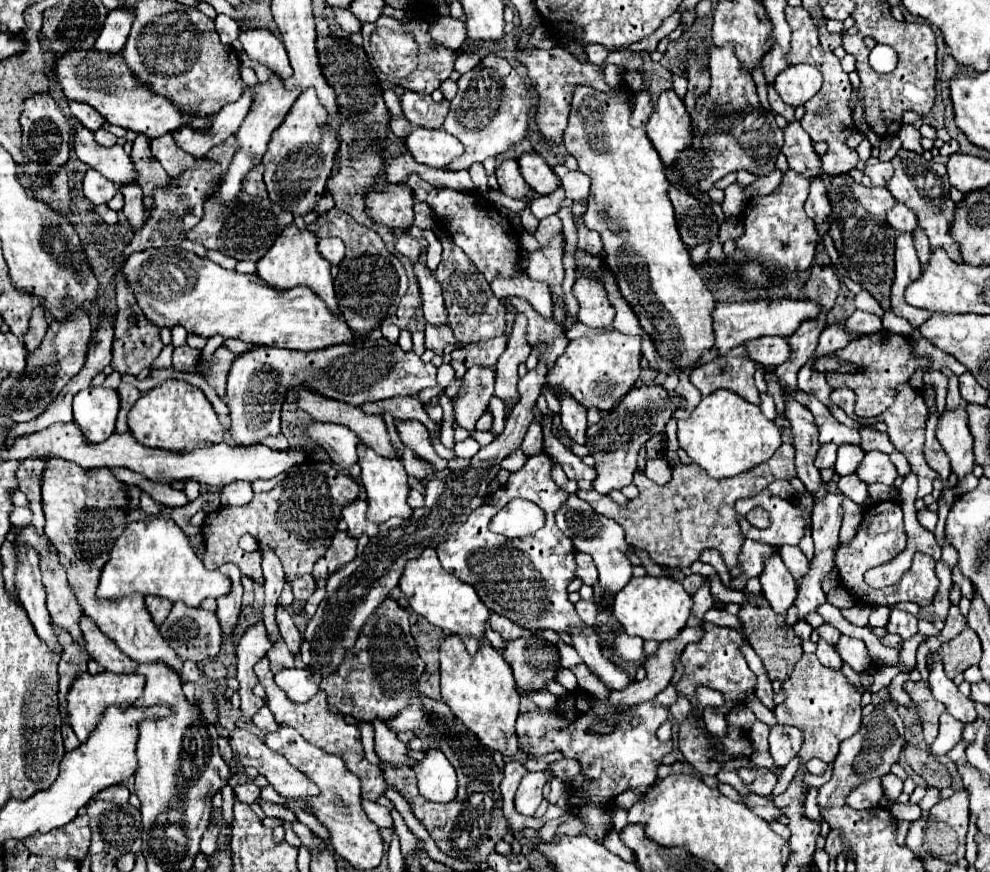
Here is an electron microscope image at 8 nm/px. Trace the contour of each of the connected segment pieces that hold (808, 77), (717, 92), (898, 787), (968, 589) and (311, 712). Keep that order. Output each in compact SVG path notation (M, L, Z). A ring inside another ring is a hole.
M790 65L776 77L776 91L784 103L800 107L810 101L822 85L822 73L810 65Z
M734 45L714 47L710 51L710 91L700 97L692 117L692 145L686 149L674 167L666 169L672 185L694 185L700 191L710 191L712 185L728 173L748 171L756 177L766 177L776 169L776 157L782 149L782 131L774 115L760 109L752 75L740 67L734 55Z
M890 772L881 778L881 784L884 795L893 801L897 801L896 799L902 793L902 781L898 777L894 777L894 774Z
M958 565L954 567L954 573L952 573L952 581L954 581L954 583L960 587L960 591L963 597L966 597L970 600L973 599L974 589L972 589L972 583L970 583L970 581L968 581L968 579L966 579L962 573L960 573Z
M268 657L262 659L260 663L256 663L254 667L256 675L258 675L258 681L262 683L262 687L266 689L266 697L268 697L268 707L276 719L278 725L286 725L286 727L294 727L308 743L324 749L326 753L332 753L332 755L338 755L346 767L360 777L362 781L362 799L368 799L368 801L376 801L378 797L382 797L386 793L386 781L384 781L384 775L382 771L378 769L378 765L372 765L364 759L364 749L362 749L362 743L360 743L360 731L358 727L352 727L348 725L342 715L332 715L326 711L328 707L328 701L326 701L326 694L323 691L319 691L314 695L313 699L310 699L307 703L298 703L294 705L292 701L288 701L286 693L274 683L274 675L268 667Z

